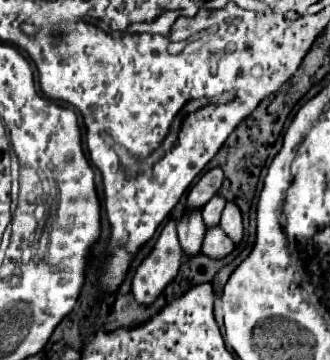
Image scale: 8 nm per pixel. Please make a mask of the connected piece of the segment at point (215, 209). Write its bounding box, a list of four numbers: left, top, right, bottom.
[202,196,226,230]

